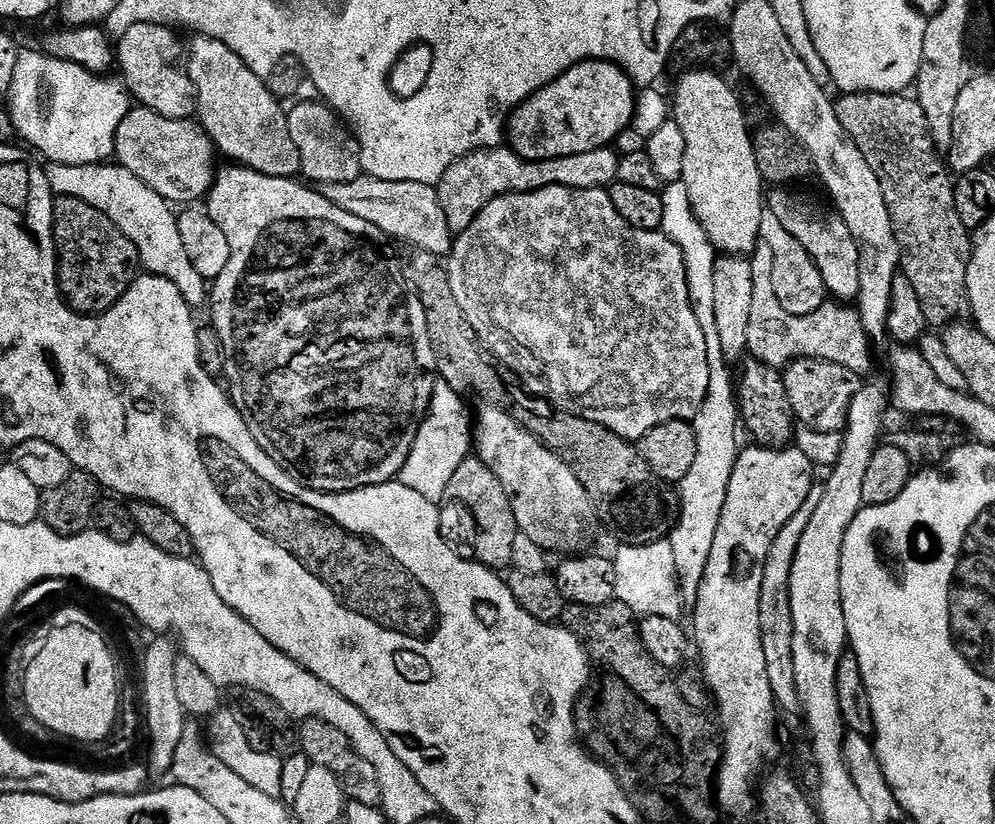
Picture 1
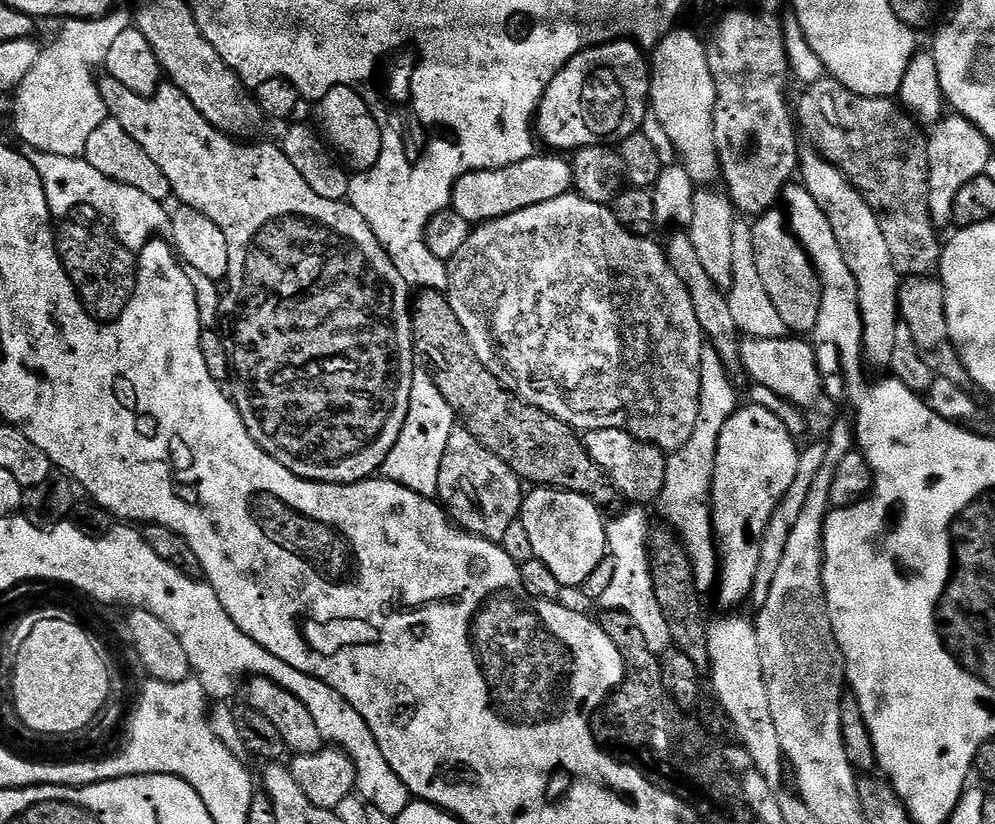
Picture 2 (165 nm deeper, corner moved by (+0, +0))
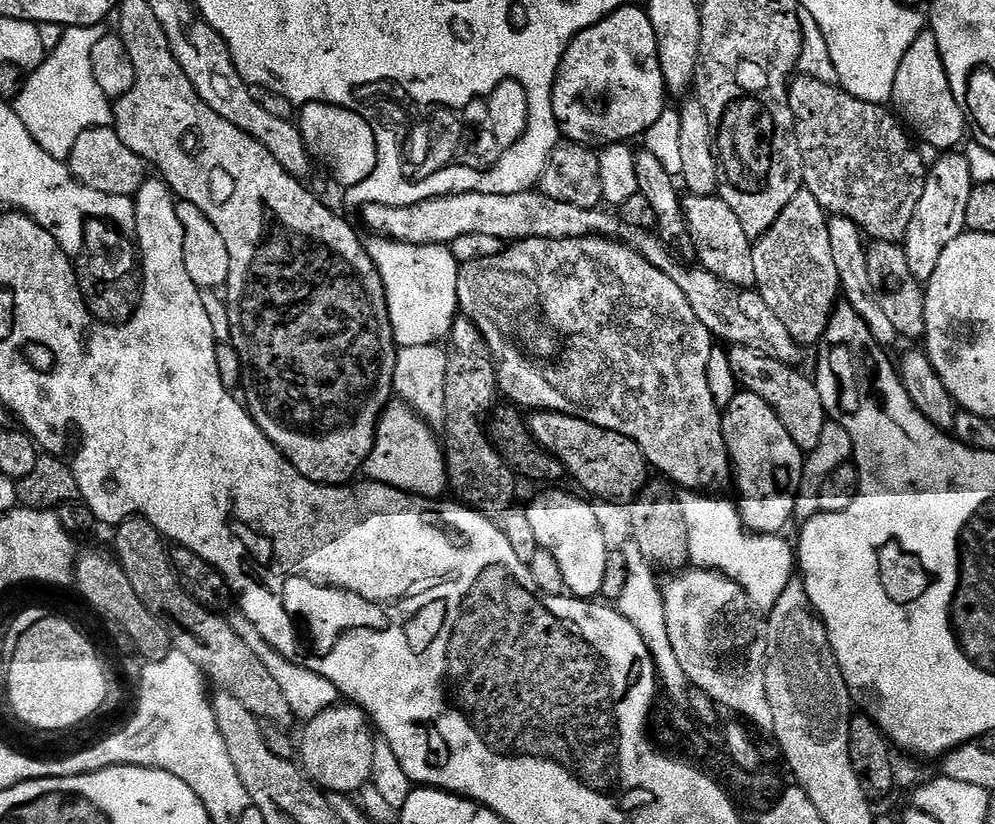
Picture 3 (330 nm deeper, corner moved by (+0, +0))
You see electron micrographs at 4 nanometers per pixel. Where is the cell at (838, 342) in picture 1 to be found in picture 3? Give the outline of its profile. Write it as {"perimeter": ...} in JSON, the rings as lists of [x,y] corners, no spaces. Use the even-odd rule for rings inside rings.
{"perimeter":[[[685,195],[682,200],[688,233],[699,267],[719,277],[729,287],[746,290],[755,285],[752,241],[742,229],[741,219],[719,195]]]}

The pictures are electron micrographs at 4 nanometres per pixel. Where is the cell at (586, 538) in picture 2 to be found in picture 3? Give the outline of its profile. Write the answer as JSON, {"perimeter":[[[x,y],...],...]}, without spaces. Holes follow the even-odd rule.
{"perimeter":[[[562,490],[541,492],[539,491],[525,507],[538,547],[546,549],[556,558],[566,590],[573,597],[581,599],[597,597],[602,579],[605,577],[609,550],[595,507],[587,499],[584,501]]]}

